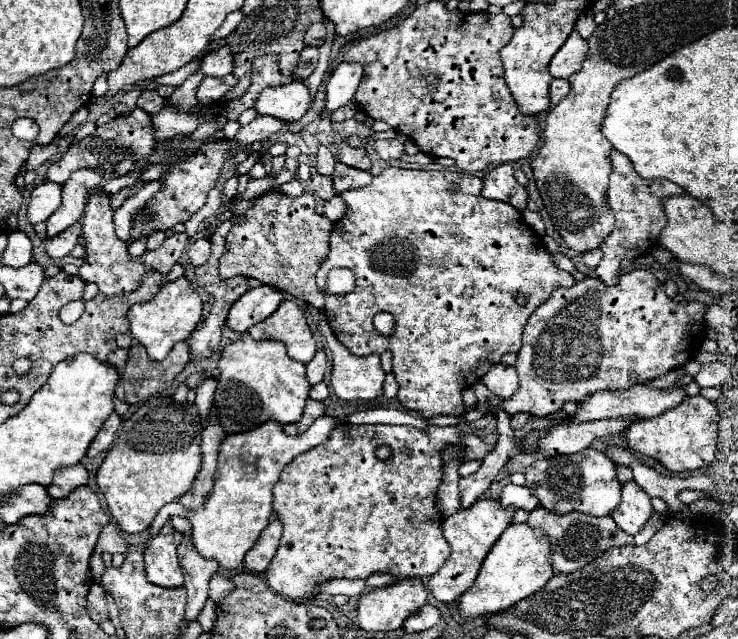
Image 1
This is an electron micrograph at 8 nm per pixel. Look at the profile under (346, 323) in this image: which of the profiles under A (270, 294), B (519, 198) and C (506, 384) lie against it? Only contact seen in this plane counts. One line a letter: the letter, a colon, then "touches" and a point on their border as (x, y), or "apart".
A: apart
B: touches (497, 199)
C: touches (489, 369)

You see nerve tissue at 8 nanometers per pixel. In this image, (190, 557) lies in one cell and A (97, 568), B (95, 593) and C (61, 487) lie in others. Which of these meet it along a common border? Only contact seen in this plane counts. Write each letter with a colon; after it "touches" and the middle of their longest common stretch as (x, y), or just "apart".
A: apart
B: apart
C: apart

